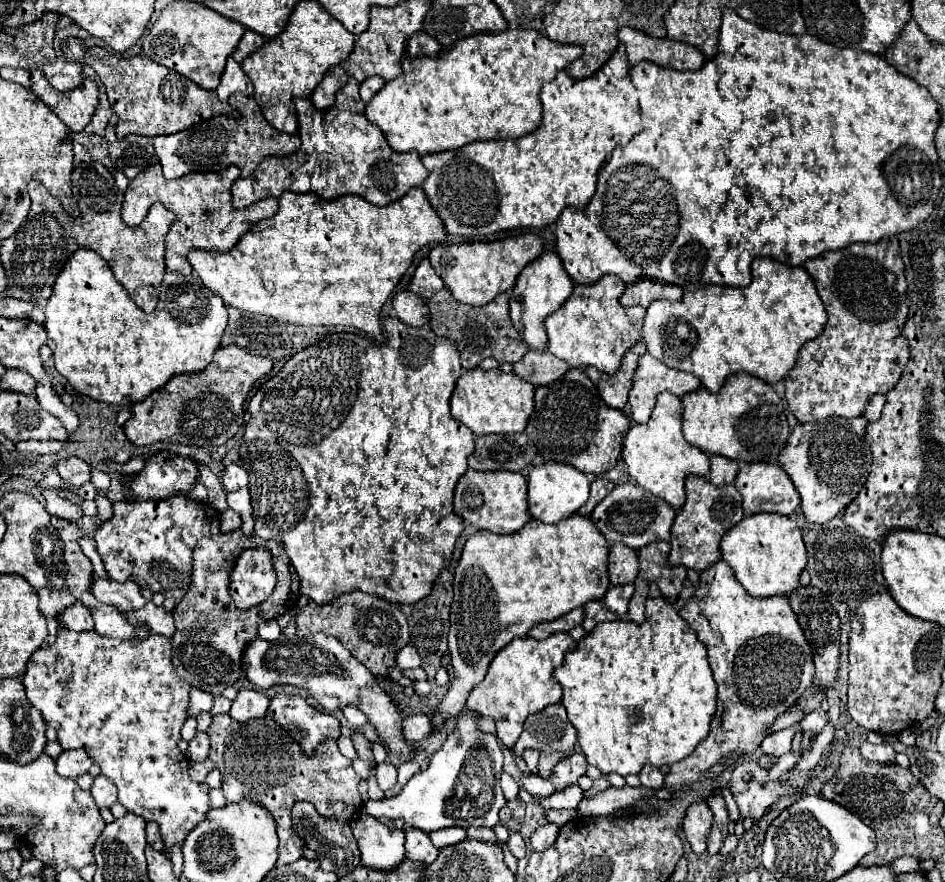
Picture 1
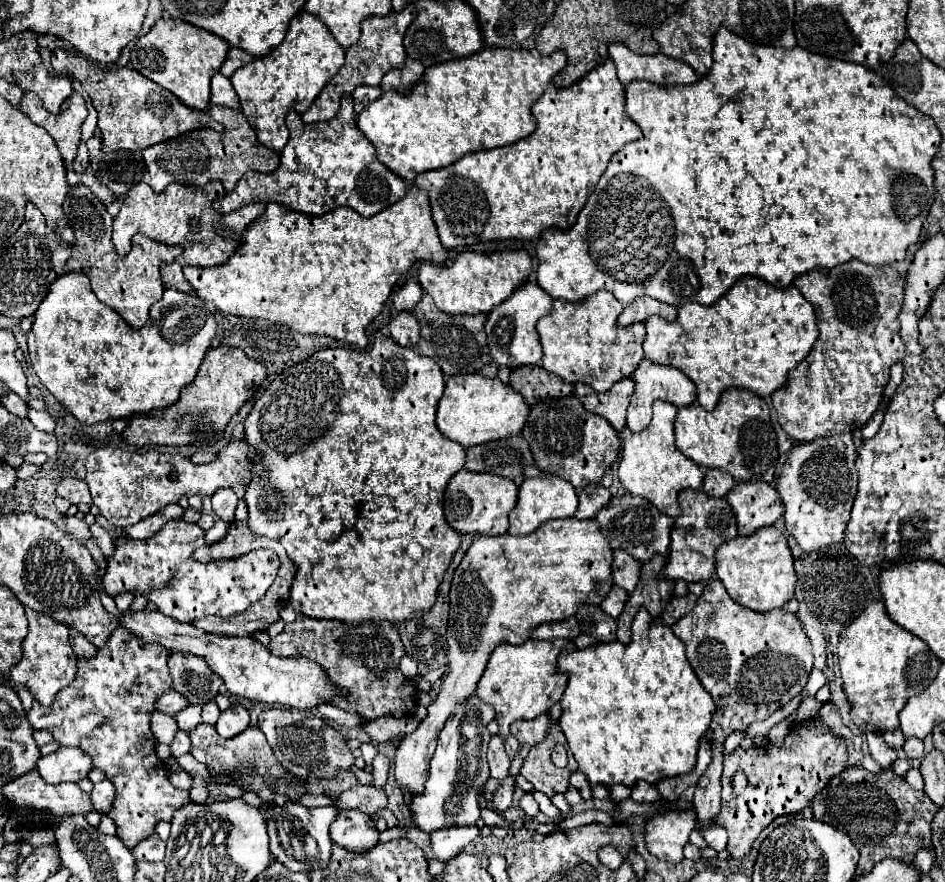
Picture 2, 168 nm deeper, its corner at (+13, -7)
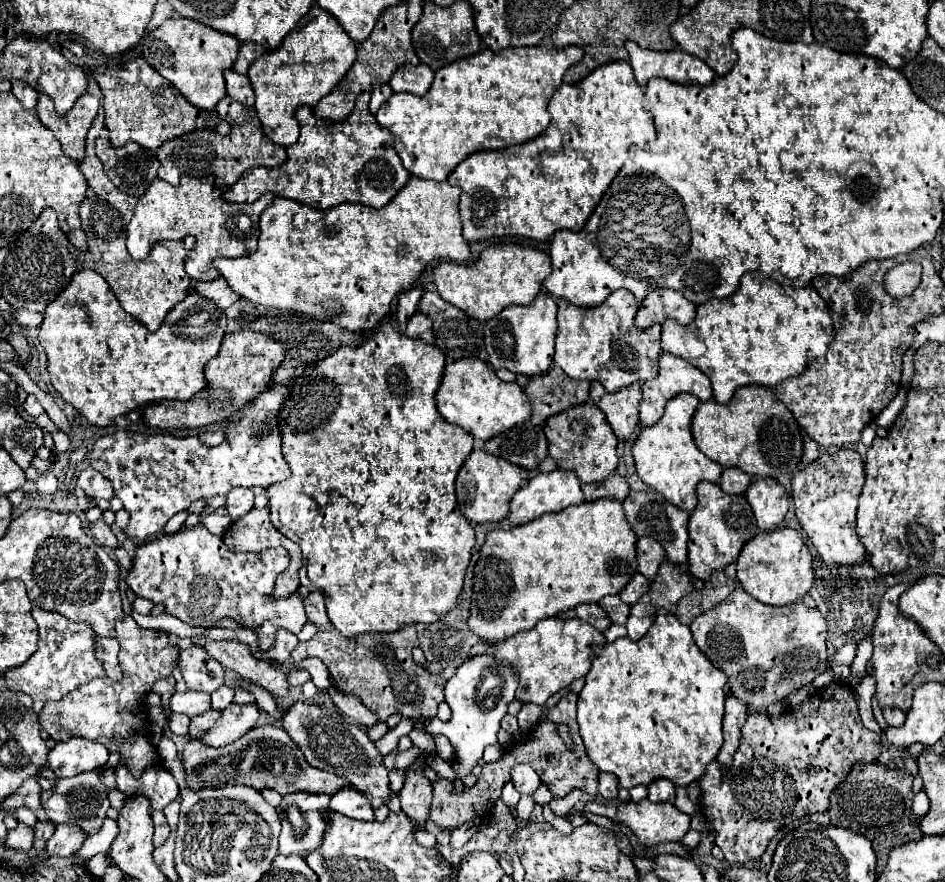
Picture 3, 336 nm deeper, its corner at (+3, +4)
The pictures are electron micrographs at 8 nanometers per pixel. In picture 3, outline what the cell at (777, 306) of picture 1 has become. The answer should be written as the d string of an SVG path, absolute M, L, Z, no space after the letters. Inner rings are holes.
M754 270L742 276L740 286L732 296L700 304L694 322L682 326L672 318L664 320L660 344L662 352L680 356L692 362L696 368L700 368L712 382L714 400L720 404L728 404L734 390L740 386L762 384L772 388L790 376L800 376L812 358L826 354L832 338L834 338L832 318L814 286L804 288L780 286L768 276L764 276L760 270Z

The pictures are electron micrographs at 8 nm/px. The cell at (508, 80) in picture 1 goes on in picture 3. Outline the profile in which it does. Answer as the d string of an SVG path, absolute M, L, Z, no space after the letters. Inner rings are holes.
M524 46L524 48L504 48L492 52L484 48L482 52L456 60L442 66L436 78L422 98L412 94L392 94L384 106L376 112L376 122L392 132L394 148L404 164L414 176L428 180L446 180L456 164L468 158L476 150L508 148L514 144L528 142L542 134L550 124L550 114L546 110L548 100L562 84L564 72L582 58L578 46L568 46L562 50L546 50L544 46Z

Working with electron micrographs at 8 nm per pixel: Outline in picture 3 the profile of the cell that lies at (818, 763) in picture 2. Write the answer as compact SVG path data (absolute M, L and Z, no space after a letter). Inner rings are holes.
M834 680L828 688L818 690L810 700L796 708L788 708L774 720L770 720L766 712L750 712L742 726L740 746L734 754L732 766L724 770L716 762L710 762L700 776L700 806L706 818L712 820L716 844L722 848L724 858L732 864L760 858L780 828L804 814L828 810L830 792L848 776L852 764L874 762L878 754L878 734L864 728L852 690L844 682Z

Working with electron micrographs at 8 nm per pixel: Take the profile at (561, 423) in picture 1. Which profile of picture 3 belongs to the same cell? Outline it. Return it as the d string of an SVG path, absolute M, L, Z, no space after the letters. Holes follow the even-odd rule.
M592 402L576 404L560 414L550 416L544 422L544 434L548 438L548 452L556 460L556 464L560 468L574 470L582 484L600 482L608 478L618 466L618 438L614 430L608 426L608 420L604 418L602 410Z

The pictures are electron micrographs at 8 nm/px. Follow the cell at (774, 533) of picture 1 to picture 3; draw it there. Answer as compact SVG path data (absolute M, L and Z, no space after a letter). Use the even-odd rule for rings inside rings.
M778 526L778 530L760 532L744 544L736 560L736 578L752 598L770 606L786 606L798 602L812 588L812 556L802 542L800 532L788 526Z

